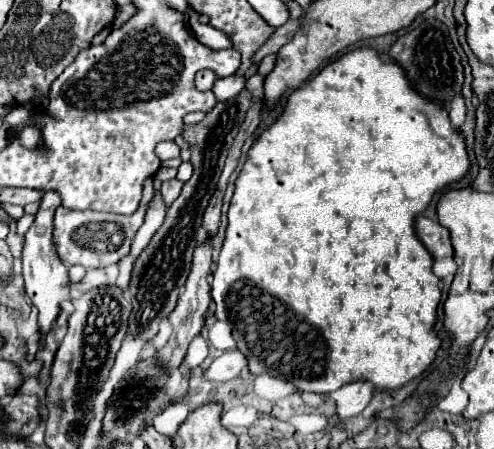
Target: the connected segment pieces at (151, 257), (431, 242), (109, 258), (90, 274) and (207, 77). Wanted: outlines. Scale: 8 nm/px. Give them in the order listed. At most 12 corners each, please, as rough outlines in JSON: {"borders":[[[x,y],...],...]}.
{"borders":[[[252,92],[188,128],[194,174],[138,256],[128,330],[148,342],[204,242],[202,214]],[[426,216],[416,234],[434,258],[454,254],[450,232]],[[154,196],[132,216],[60,206],[54,244],[66,266],[106,268],[130,252]],[[88,270],[80,284],[70,288],[84,292],[108,284],[104,270]],[[211,70],[196,74],[196,88],[210,90],[216,82]]]}

